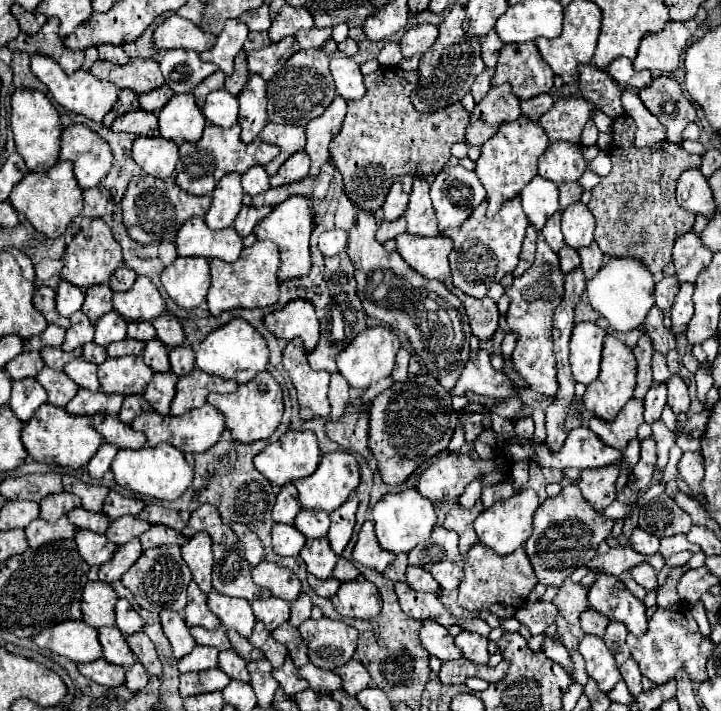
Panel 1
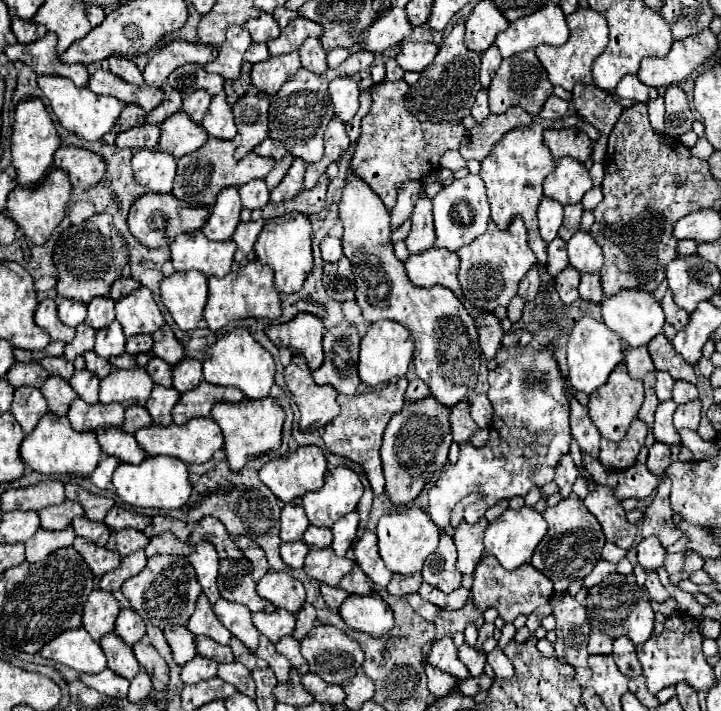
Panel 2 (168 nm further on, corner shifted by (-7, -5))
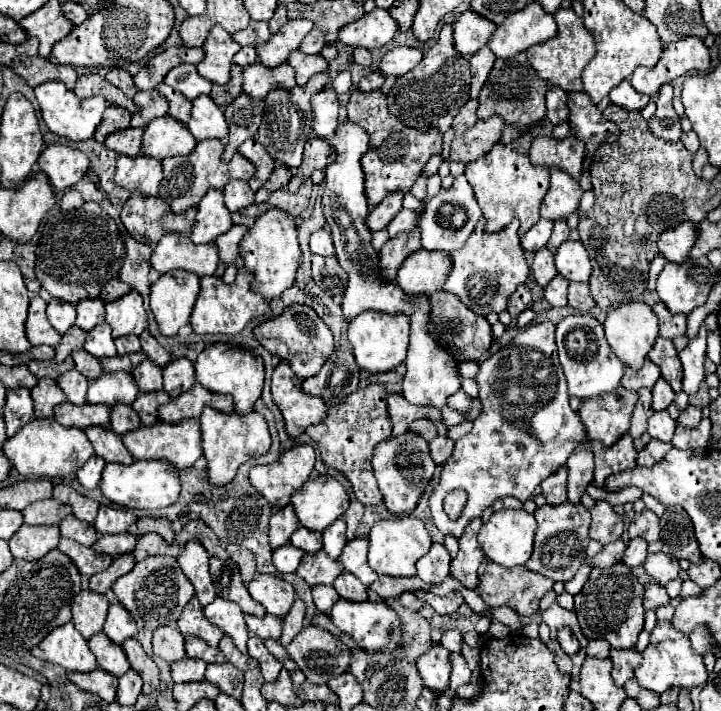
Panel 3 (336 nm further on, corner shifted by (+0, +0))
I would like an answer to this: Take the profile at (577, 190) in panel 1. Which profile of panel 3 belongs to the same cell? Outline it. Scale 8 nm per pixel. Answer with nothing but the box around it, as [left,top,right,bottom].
[547,220,569,254]

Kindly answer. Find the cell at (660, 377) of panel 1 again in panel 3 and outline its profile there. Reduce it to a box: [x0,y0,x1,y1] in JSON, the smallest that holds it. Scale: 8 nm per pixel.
[653,378,675,412]

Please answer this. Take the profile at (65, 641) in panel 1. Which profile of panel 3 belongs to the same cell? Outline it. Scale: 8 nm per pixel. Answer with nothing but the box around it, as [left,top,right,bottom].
[31,622,95,672]

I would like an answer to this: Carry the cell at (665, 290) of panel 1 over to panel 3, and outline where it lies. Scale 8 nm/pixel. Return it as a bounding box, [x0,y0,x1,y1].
[653,302,687,340]

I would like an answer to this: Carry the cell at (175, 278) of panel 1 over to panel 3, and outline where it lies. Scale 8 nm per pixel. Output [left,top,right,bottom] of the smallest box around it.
[149,270,199,336]

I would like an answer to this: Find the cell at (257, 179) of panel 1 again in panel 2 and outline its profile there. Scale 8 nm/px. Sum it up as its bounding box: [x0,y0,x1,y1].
[238,179,270,209]

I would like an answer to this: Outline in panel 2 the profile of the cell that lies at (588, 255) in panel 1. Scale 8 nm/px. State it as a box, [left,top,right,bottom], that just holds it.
[578,271,604,303]

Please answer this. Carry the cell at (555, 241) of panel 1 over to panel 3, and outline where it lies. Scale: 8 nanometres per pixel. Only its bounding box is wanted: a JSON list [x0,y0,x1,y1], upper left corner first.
[531,248,557,288]

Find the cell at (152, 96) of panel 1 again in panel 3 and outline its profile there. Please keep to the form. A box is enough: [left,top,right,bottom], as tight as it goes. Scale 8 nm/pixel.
[131,90,169,128]

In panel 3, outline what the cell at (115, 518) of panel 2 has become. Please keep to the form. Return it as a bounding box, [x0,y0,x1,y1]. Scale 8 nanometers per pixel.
[93,506,137,534]

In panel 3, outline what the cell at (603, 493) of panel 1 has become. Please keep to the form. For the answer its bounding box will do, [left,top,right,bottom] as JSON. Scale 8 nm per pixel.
[589,500,623,546]

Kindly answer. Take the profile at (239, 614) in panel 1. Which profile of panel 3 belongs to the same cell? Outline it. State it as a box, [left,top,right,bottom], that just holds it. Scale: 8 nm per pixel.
[203,598,249,654]

